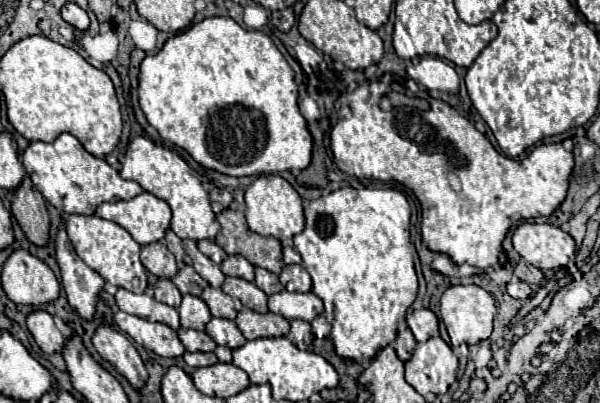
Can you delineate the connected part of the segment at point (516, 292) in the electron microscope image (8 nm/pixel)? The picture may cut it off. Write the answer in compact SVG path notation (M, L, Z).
M512 280L512 282L508 284L508 292L510 292L514 298L522 298L522 300L528 300L528 298L532 296L532 288L530 288L526 282L522 282L522 280Z

